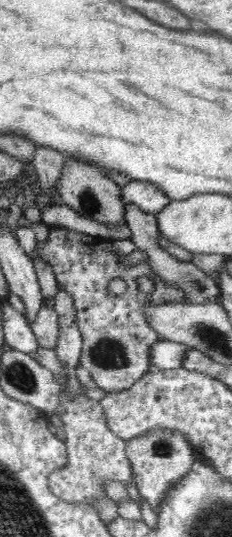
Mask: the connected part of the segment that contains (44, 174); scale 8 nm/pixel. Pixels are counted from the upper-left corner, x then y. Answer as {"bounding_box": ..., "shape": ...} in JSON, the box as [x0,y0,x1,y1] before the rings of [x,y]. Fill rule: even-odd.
{"bounding_box":[30,146,67,195],"shape":[[[36,146],[33,159],[30,161],[37,171],[37,182],[41,186],[42,195],[55,194],[62,177],[62,169],[67,155],[53,148]]]}

